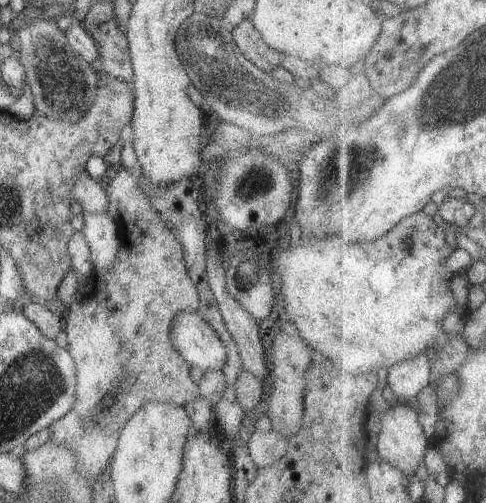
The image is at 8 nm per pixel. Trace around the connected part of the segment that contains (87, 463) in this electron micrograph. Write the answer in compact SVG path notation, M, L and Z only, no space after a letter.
M120 165L115 177L108 183L105 189L106 215L120 227L120 246L115 264L109 272L92 273L84 281L77 282L62 324L66 333L66 347L75 364L74 403L61 419L50 423L47 428L50 433L48 441L62 443L74 451L76 473L82 480L95 480L108 467L120 431L145 401L183 407L199 395L197 383L190 379L191 366L173 349L168 337L174 314L197 313L197 291L188 277L180 244L142 193L139 175L138 169Z

